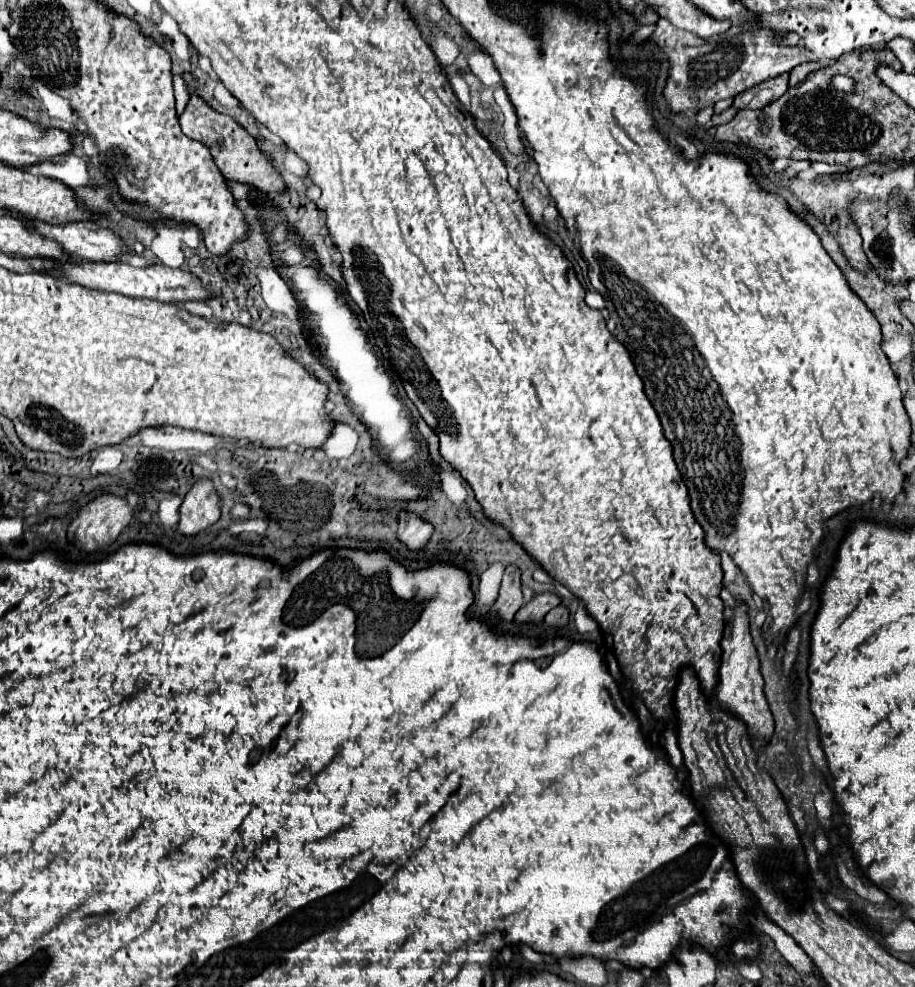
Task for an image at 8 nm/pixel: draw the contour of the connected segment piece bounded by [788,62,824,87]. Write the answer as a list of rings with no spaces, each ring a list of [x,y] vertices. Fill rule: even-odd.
[[[806,62],[798,65],[798,67],[790,73],[790,81],[788,81],[790,85],[788,85],[788,87],[796,87],[800,81],[806,79],[806,75],[808,75],[810,71],[816,71],[820,69],[820,67],[824,67],[824,65],[820,65],[820,62]]]

